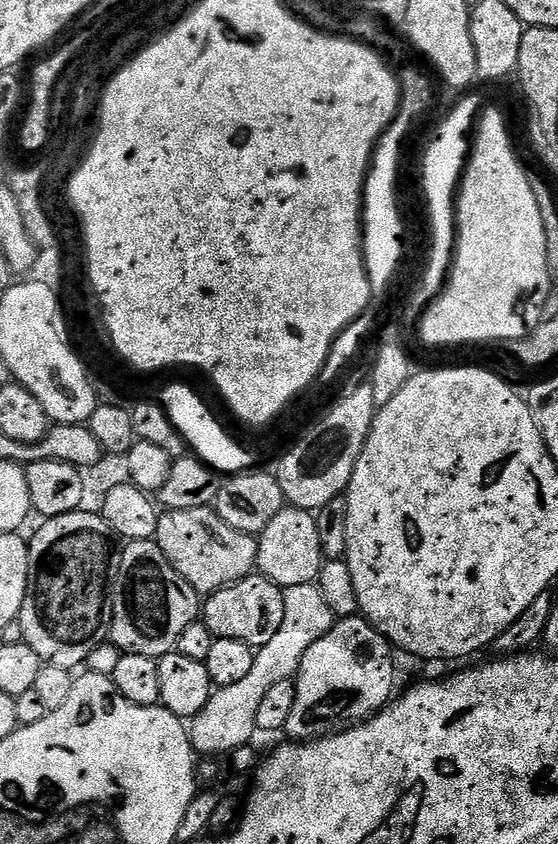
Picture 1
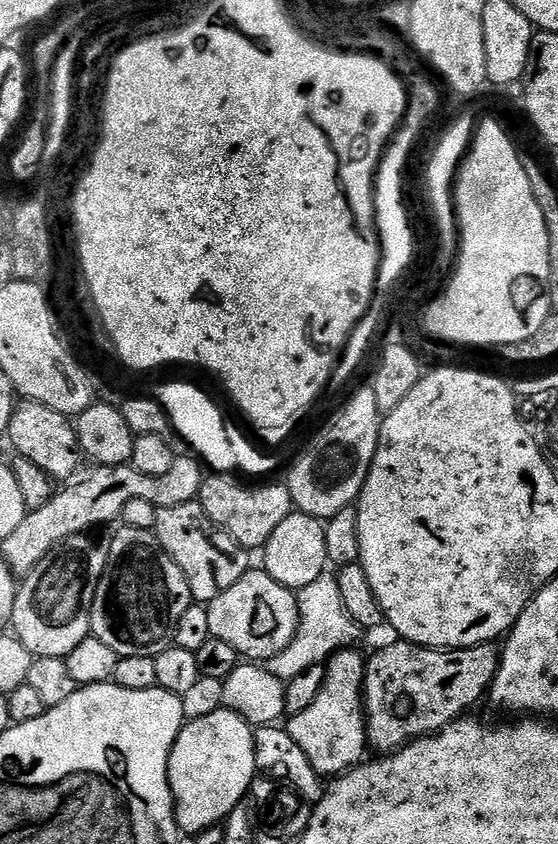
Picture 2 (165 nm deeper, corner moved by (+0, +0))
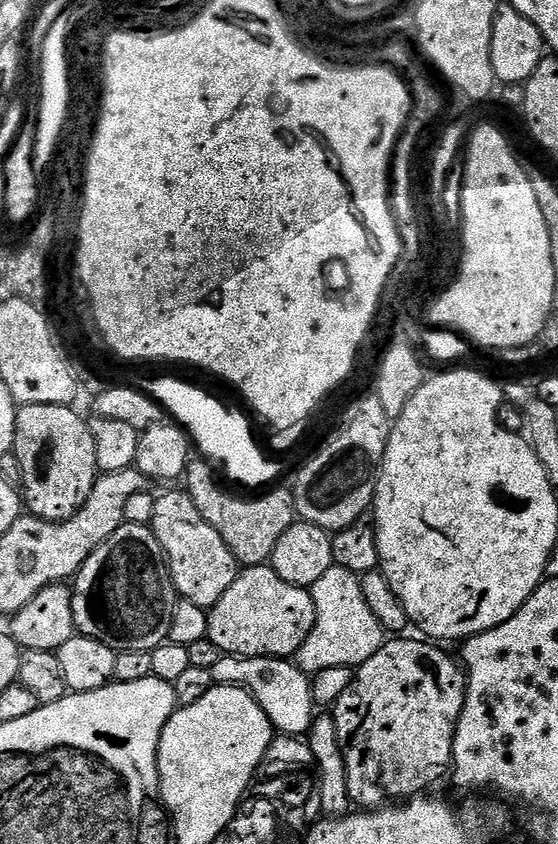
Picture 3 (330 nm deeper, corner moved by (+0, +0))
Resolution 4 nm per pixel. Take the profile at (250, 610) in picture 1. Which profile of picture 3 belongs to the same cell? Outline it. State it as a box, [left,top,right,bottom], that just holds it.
[208,566,316,658]

